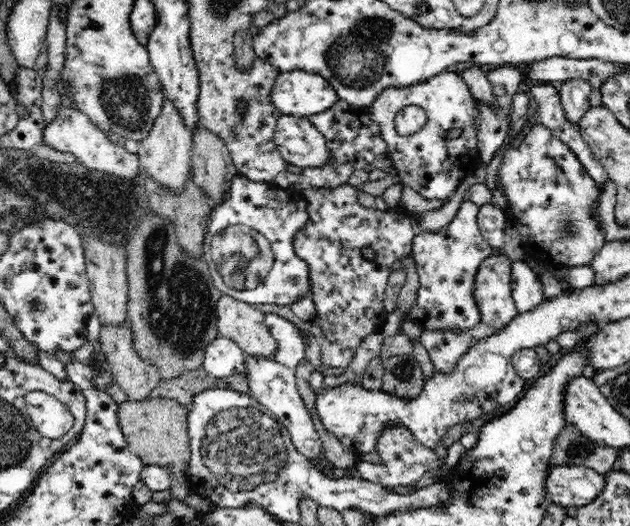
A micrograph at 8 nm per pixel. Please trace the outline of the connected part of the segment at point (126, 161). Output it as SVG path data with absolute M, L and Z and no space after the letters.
M60 105L58 117L52 123L46 123L44 127L44 139L42 143L66 153L72 153L85 169L115 175L120 180L131 181L140 173L139 157L132 154L126 148L117 145L107 138L107 133L99 129L91 119L79 109Z

